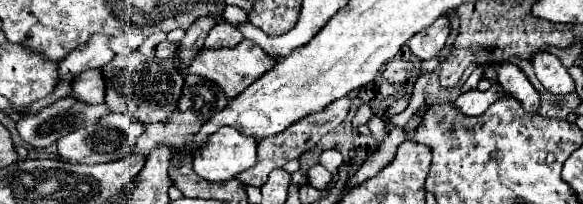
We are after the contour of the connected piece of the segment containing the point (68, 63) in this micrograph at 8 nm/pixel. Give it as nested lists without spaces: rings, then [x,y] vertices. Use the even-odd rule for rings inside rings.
[[[96,33],[94,37],[90,37],[90,41],[86,45],[80,45],[78,49],[74,49],[70,55],[66,55],[60,61],[60,79],[74,79],[76,75],[80,75],[82,71],[88,69],[98,69],[106,63],[110,63],[114,59],[114,51],[110,49],[110,39],[104,33]]]

